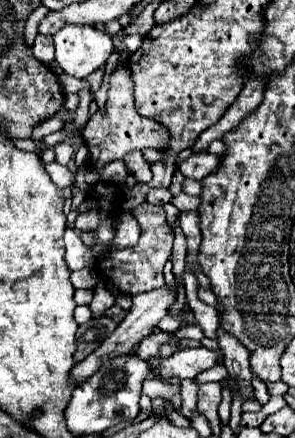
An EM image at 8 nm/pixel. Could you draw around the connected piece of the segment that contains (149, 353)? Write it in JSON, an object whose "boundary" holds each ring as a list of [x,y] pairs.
{"boundary":[[[157,331],[157,333],[151,333],[147,339],[143,339],[135,351],[135,355],[139,359],[143,359],[151,371],[151,357],[161,357],[161,347],[163,345],[171,345],[175,351],[179,349],[179,343],[181,343],[181,337],[175,337],[175,333],[163,333],[163,331]]]}

